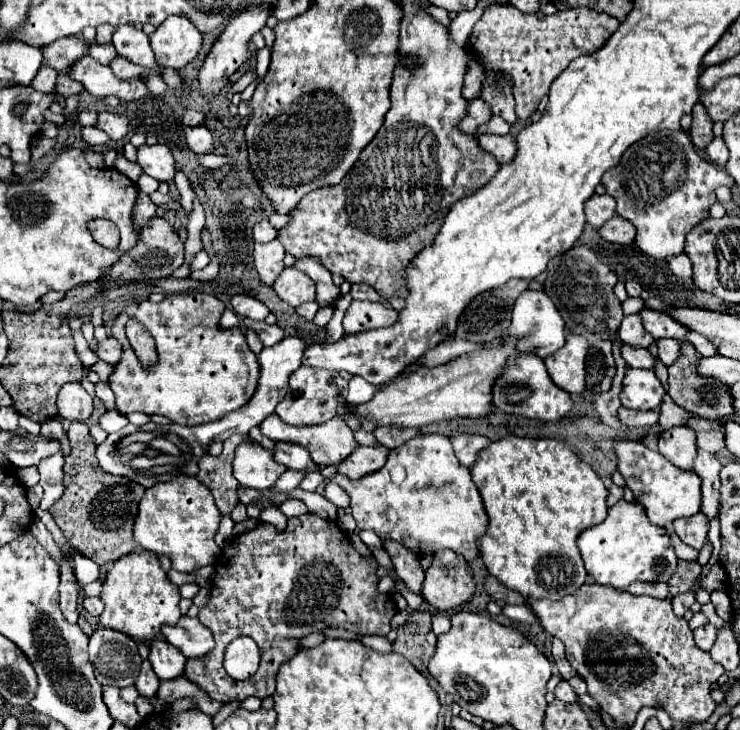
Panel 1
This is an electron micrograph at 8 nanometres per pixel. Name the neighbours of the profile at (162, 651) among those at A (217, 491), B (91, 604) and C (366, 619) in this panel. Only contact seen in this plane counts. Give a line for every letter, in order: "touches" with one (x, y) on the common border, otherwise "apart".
A: apart
B: apart
C: touches (184, 667)

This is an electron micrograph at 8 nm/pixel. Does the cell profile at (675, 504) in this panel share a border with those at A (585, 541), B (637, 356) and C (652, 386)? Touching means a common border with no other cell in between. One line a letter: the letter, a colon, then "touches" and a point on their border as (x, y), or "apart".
A: touches (648, 517)
B: apart
C: apart

